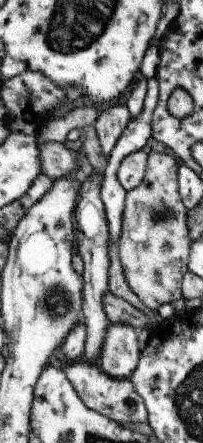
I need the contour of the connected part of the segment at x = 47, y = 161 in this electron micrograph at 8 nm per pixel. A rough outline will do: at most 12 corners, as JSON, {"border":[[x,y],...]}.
{"border":[[63,143],[37,144],[41,173],[55,180],[78,173]]}

